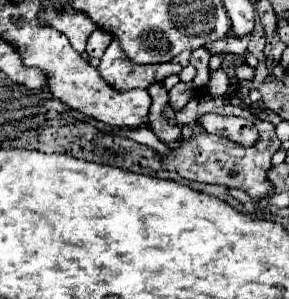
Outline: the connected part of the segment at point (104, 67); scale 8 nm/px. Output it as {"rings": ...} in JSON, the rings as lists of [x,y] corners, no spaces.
{"rings":[[[113,40],[111,46],[105,50],[99,74],[101,78],[113,86],[115,90],[133,90],[133,88],[149,88],[153,82],[163,82],[171,74],[179,74],[181,66],[167,62],[167,64],[155,64],[155,66],[139,66],[125,58],[119,42]]]}

